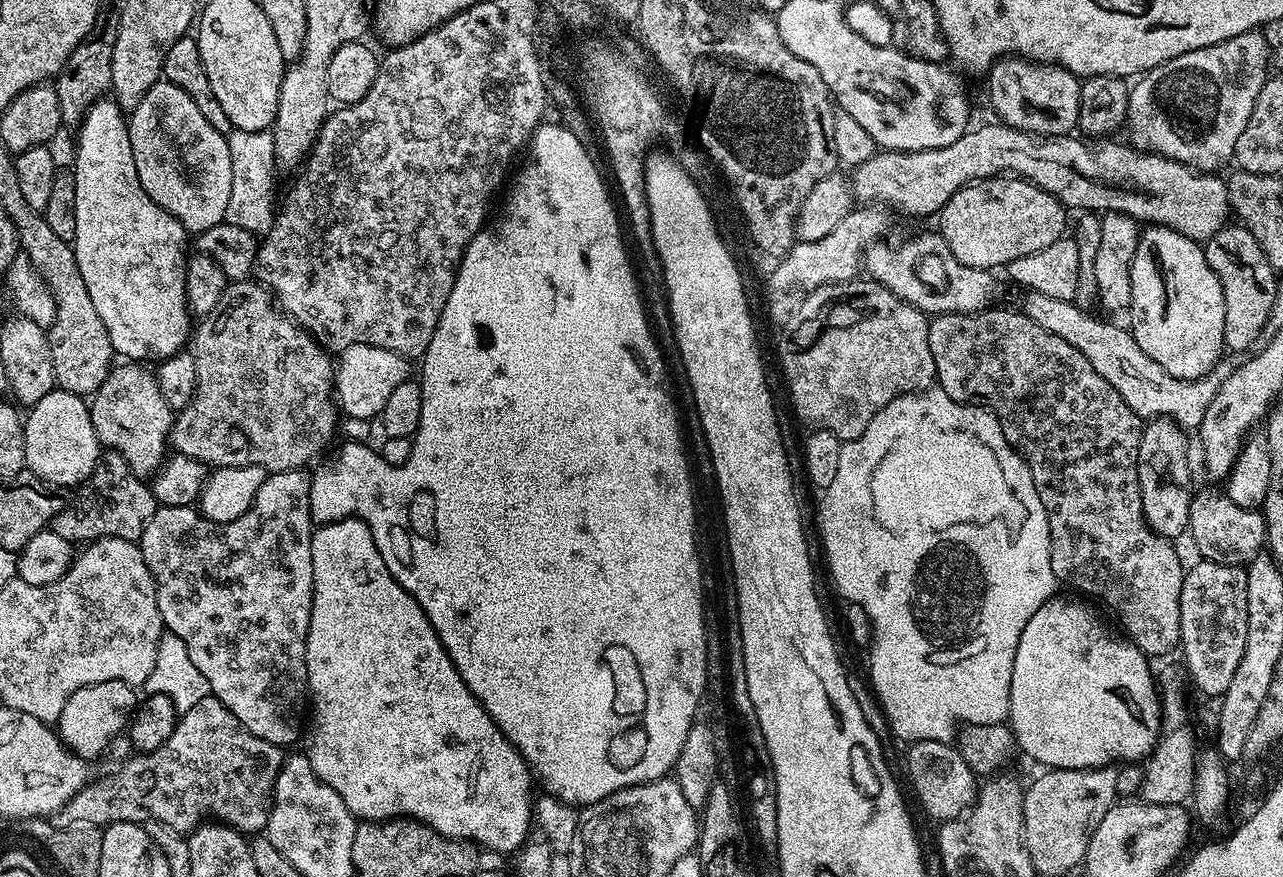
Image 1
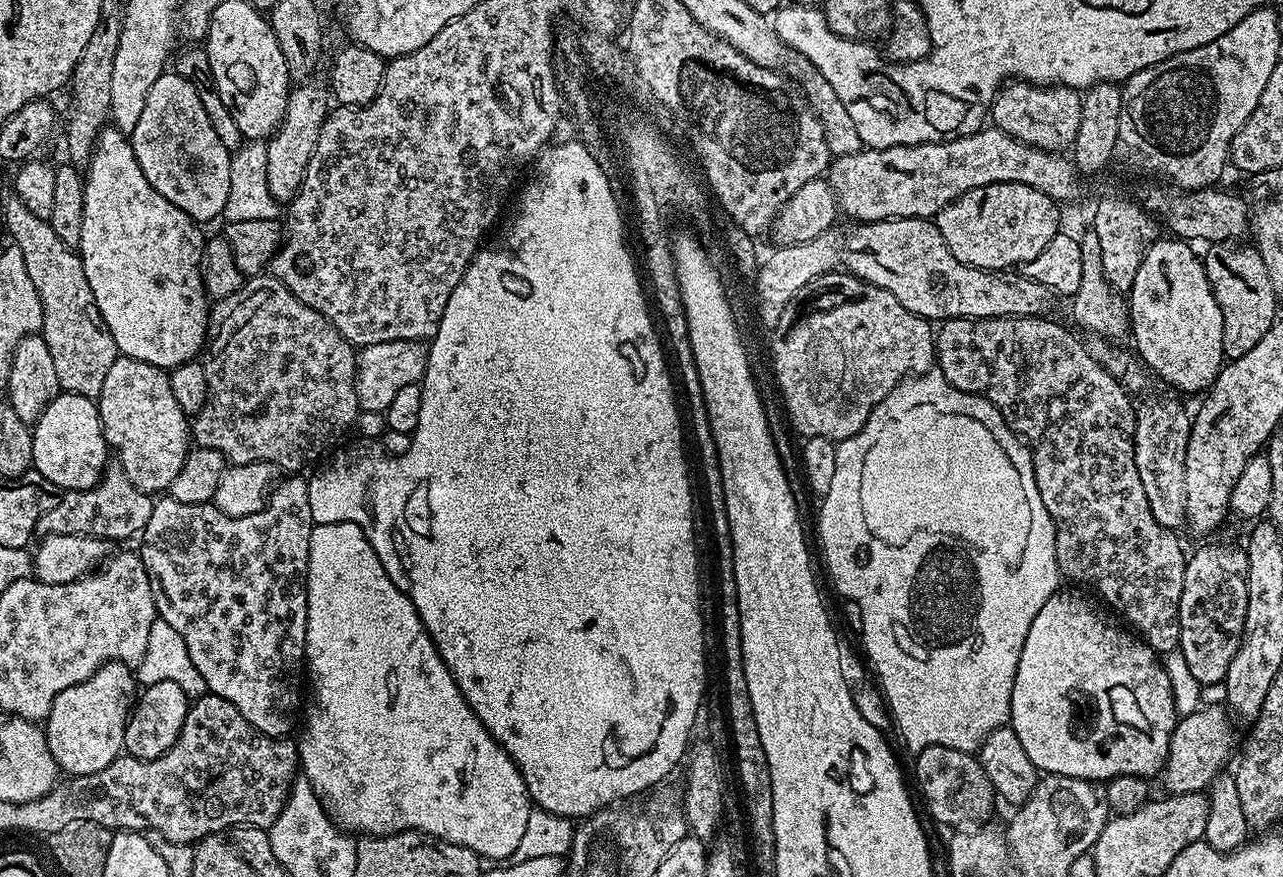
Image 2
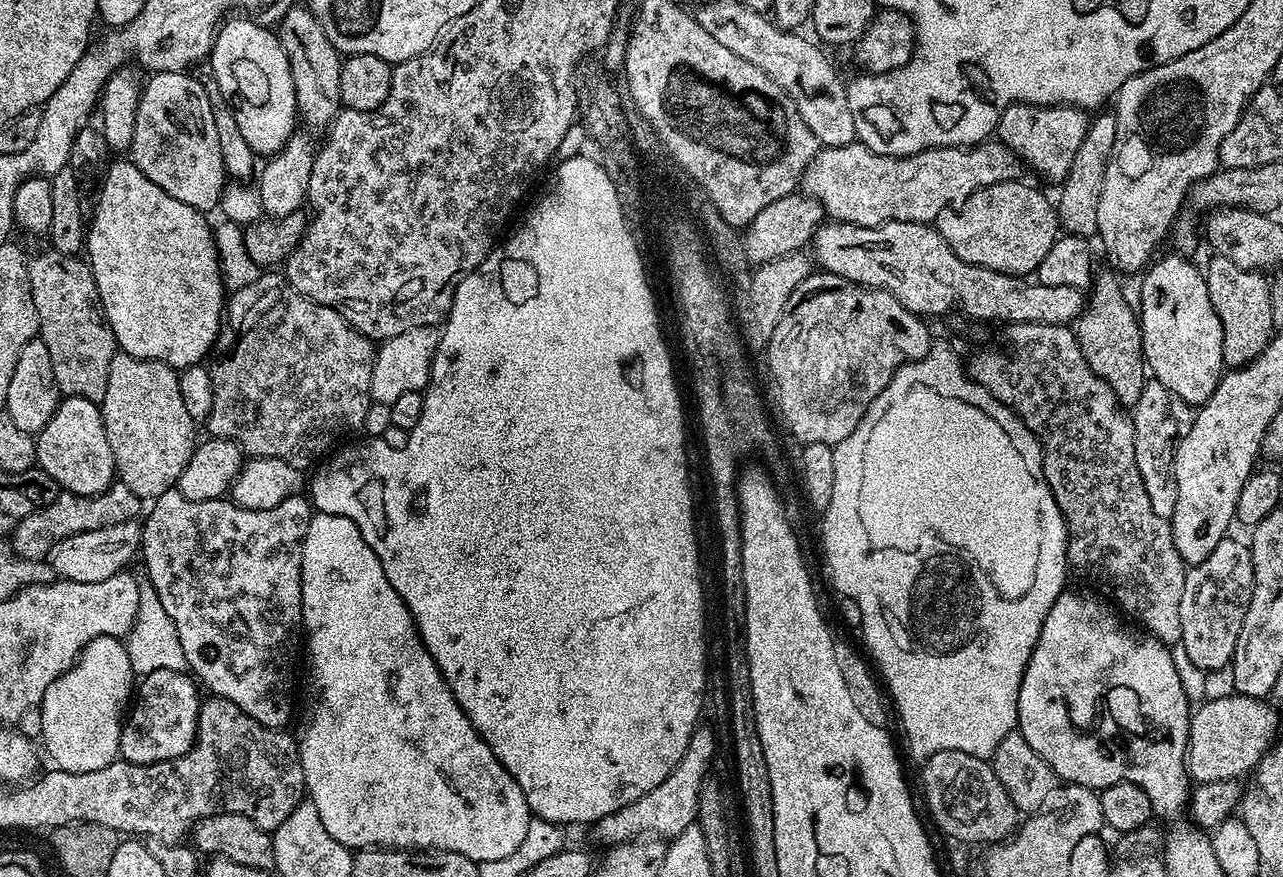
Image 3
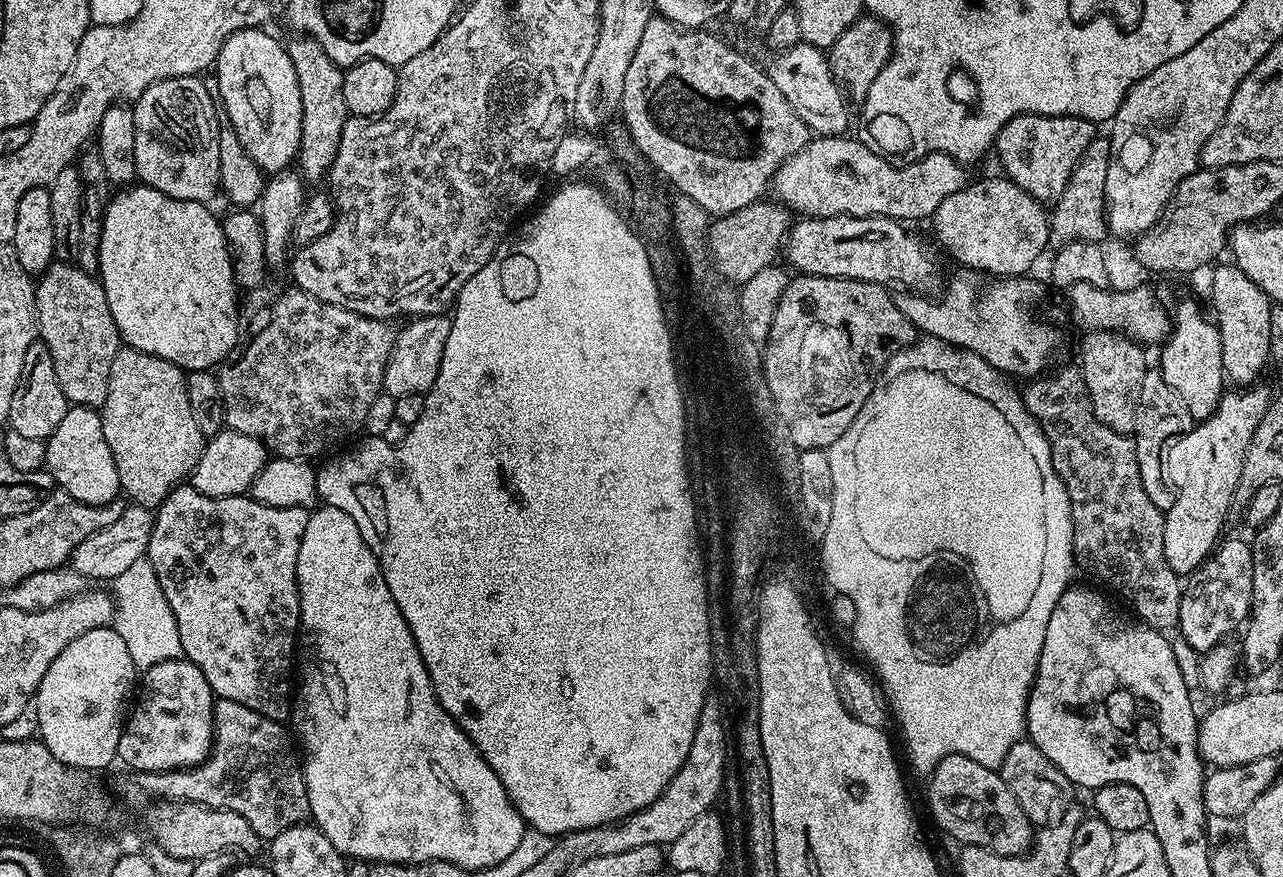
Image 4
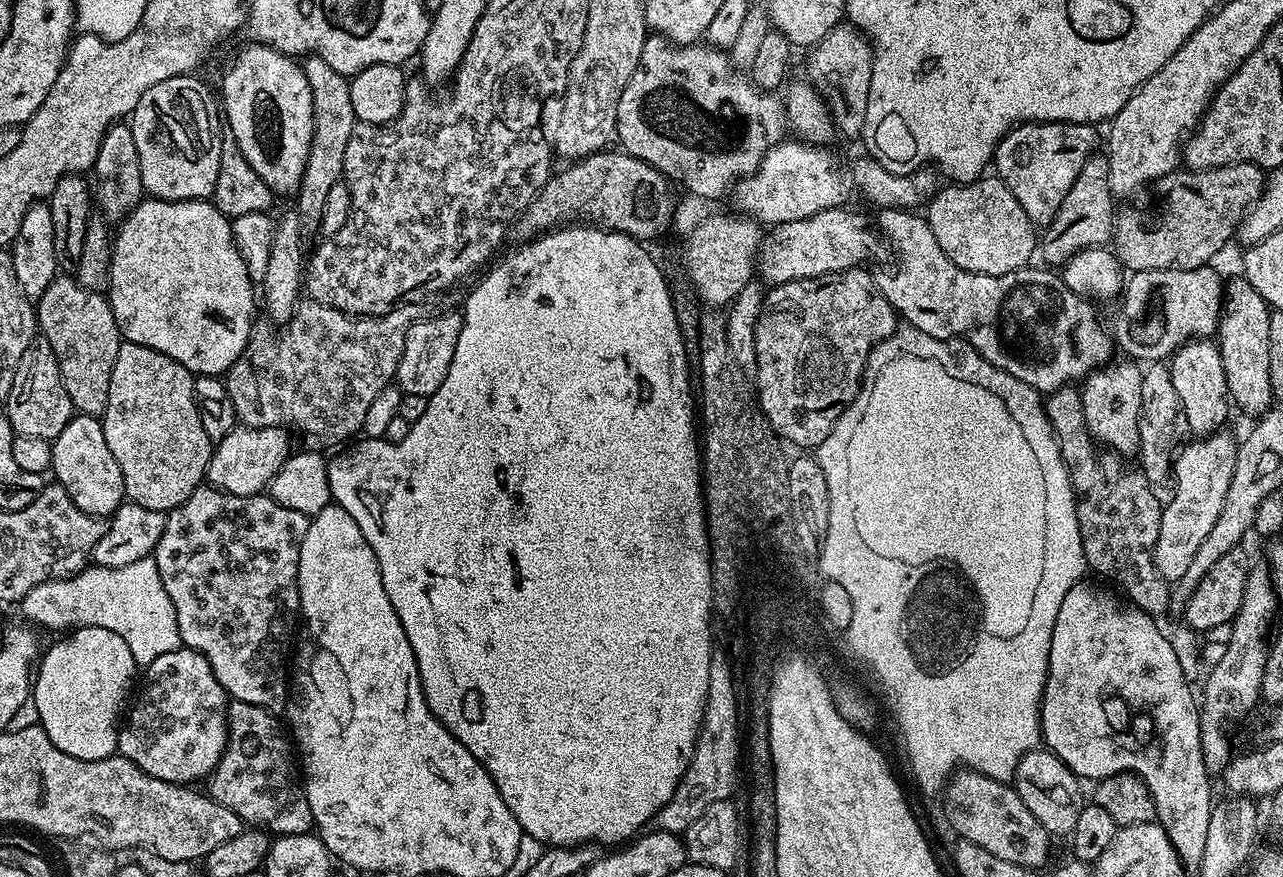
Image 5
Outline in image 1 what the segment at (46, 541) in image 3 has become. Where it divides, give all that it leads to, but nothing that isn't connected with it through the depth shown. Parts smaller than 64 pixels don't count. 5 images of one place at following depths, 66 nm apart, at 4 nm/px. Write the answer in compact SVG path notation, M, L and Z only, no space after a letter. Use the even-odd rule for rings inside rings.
M111 450L101 451L90 478L79 485L76 494L76 501L65 506L50 525L51 532L58 534L58 538L66 538L66 542L73 546L84 546L111 536L139 541L146 530L146 522L154 518L158 507L151 487L134 475L122 454Z

